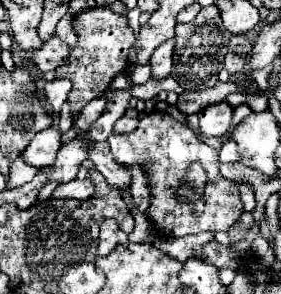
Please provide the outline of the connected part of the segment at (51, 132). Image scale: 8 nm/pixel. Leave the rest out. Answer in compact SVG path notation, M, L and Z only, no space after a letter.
M52 125L34 135L26 151L22 151L22 159L36 169L44 169L54 165L58 149L60 149L60 129L58 125Z

